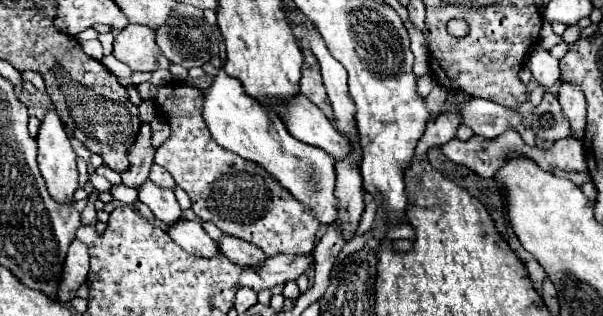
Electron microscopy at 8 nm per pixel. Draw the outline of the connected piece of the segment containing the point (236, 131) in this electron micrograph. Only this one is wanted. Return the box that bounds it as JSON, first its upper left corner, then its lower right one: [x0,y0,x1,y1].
[204,70,338,226]

